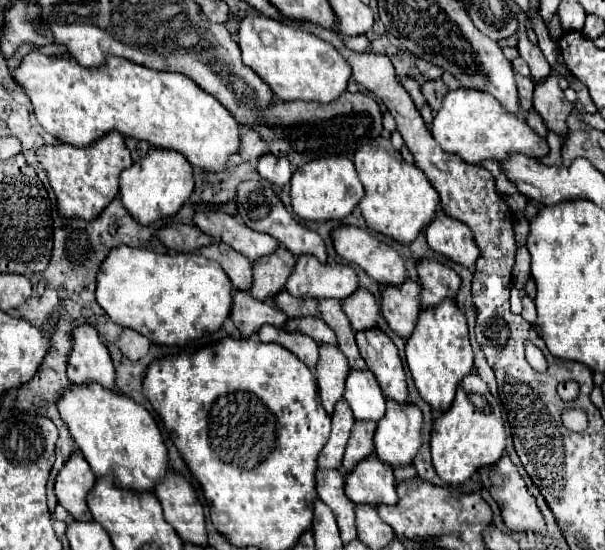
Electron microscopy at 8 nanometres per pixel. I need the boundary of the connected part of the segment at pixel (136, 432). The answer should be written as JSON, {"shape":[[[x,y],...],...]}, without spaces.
{"shape":[[[72,383],[66,391],[62,391],[60,399],[56,401],[56,407],[58,407],[62,421],[68,425],[72,439],[76,441],[76,445],[84,453],[84,457],[90,463],[96,477],[110,475],[110,471],[112,471],[114,481],[120,487],[144,493],[144,491],[154,491],[154,485],[166,475],[168,455],[166,455],[166,447],[162,443],[160,429],[158,429],[154,417],[142,405],[138,405],[132,397],[116,393],[112,389],[104,389],[98,383],[88,383],[88,385],[74,385]]]}

